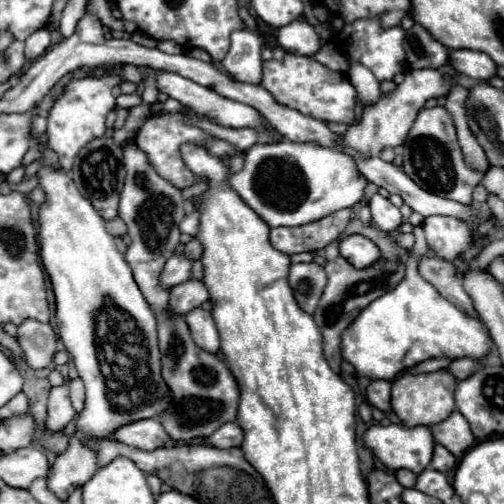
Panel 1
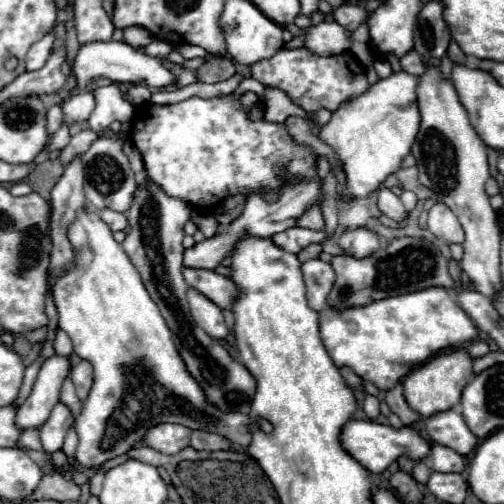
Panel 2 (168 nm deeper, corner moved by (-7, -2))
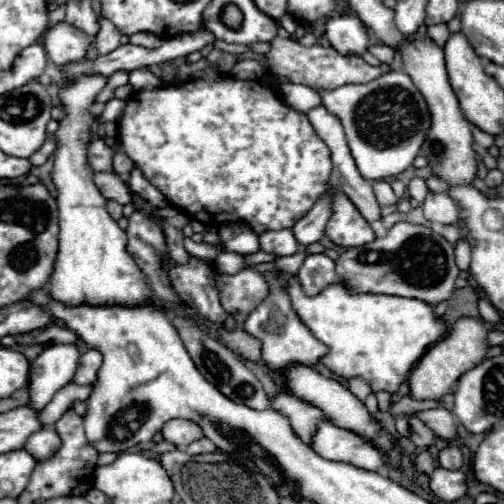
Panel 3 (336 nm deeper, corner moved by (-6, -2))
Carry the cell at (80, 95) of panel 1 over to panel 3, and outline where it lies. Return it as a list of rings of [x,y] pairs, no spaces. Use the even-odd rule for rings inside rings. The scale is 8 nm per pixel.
[[[111,99],[111,101],[107,101],[101,119],[103,119],[103,121],[117,121],[117,119],[121,117],[123,107],[125,107],[125,101],[121,101],[121,99]]]

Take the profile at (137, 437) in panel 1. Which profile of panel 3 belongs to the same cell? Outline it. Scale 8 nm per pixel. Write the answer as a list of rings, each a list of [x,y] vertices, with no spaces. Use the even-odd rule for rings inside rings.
[[[171,419],[163,429],[161,429],[163,439],[175,443],[177,447],[187,447],[189,443],[193,443],[195,439],[205,437],[201,427],[197,423],[191,423],[189,419]]]

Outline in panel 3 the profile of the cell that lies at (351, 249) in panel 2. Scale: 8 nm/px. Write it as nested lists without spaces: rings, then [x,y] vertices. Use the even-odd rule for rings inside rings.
[[[223,77],[221,81],[211,81],[211,79],[193,79],[193,81],[185,81],[183,85],[165,85],[165,87],[157,87],[151,91],[137,91],[127,99],[127,107],[123,109],[123,119],[119,119],[119,131],[117,131],[117,139],[119,139],[119,151],[125,151],[125,155],[135,163],[135,167],[141,167],[143,175],[147,177],[147,181],[151,185],[155,185],[173,207],[179,207],[181,211],[185,211],[191,219],[201,221],[205,225],[215,225],[217,223],[235,223],[235,221],[245,221],[255,233],[265,233],[271,229],[291,229],[311,207],[317,199],[329,195],[331,199],[331,217],[327,221],[325,233],[327,237],[341,247],[361,247],[365,243],[371,243],[375,239],[369,223],[363,219],[363,215],[357,211],[357,207],[347,199],[347,195],[343,195],[341,191],[335,191],[329,185],[329,175],[331,175],[331,155],[329,155],[329,147],[323,143],[323,139],[319,139],[319,135],[313,131],[309,119],[305,113],[289,107],[277,93],[277,89],[267,85],[265,81],[259,79],[247,79],[247,81],[239,81],[233,77]]]

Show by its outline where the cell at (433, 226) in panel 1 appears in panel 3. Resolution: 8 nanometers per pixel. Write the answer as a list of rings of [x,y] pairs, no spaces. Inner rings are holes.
[[[427,193],[423,201],[423,213],[429,221],[451,225],[457,221],[457,205],[447,193]]]

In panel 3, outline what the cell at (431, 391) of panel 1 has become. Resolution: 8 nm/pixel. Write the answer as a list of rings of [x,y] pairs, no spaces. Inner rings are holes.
[[[475,317],[457,319],[453,327],[449,329],[449,333],[435,345],[431,345],[427,353],[421,357],[421,361],[415,365],[415,369],[411,371],[411,377],[409,377],[411,393],[409,395],[413,399],[439,399],[441,395],[449,393],[465,371],[473,369],[485,359],[491,347],[487,341],[487,333],[489,329],[481,319],[475,319]]]

